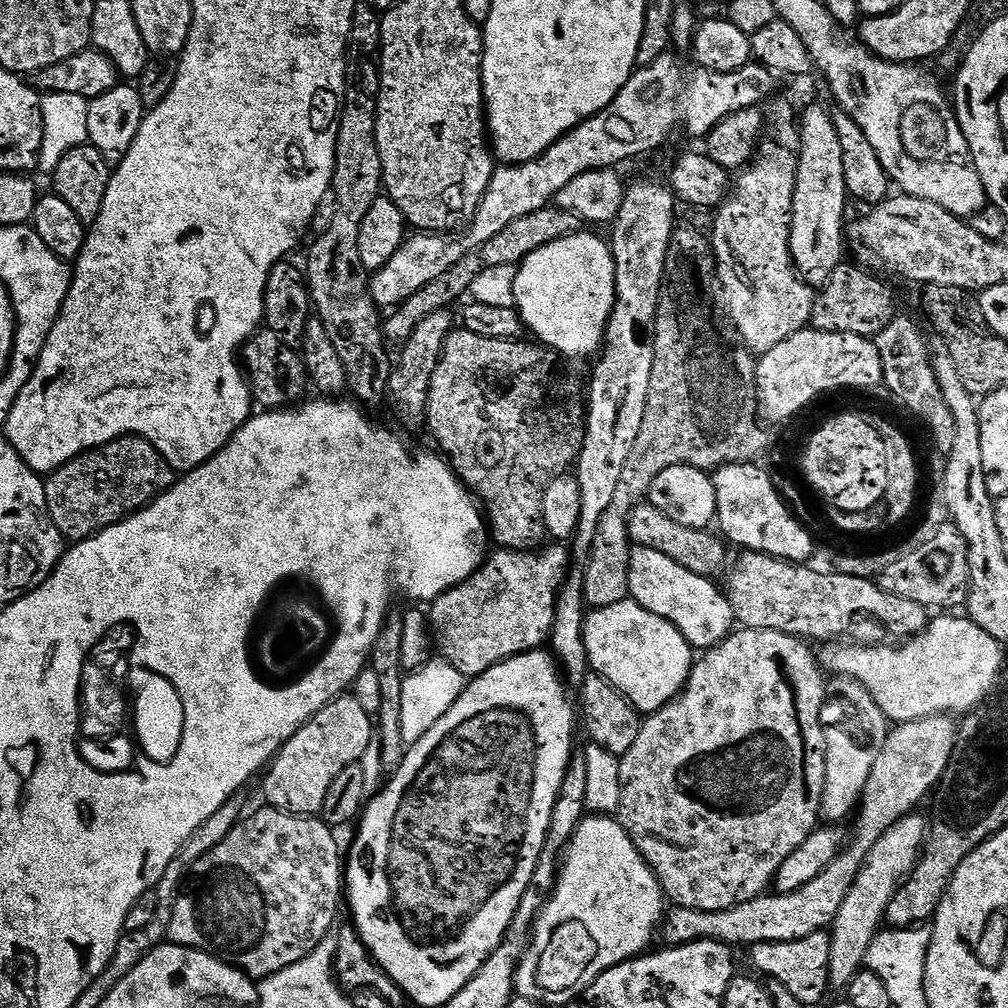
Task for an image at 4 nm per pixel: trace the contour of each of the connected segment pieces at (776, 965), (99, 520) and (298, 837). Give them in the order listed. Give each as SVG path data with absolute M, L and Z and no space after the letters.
M827 931L815 932L806 938L798 938L794 942L758 942L751 945L752 964L761 972L761 977L769 976L767 979L773 984L781 984L786 986L786 990L790 990L790 994L794 994L794 998L798 998L798 1002L802 1002L805 1006L812 1004L820 1004L824 1000L824 995L830 992L828 975L830 974L830 942L831 935Z
M120 436L66 462L44 480L44 489L54 526L58 526L65 541L79 542L147 508L173 483L172 467L149 440L141 436Z
M261 806L256 813L245 815L239 824L210 850L192 867L190 873L190 884L192 880L192 892L185 891L177 895L176 904L172 908L172 921L168 927L167 939L174 944L181 944L187 948L197 948L200 952L209 952L211 956L216 956L235 968L241 968L247 976L252 977L257 982L264 981L268 976L278 974L279 971L286 970L288 966L302 962L319 945L324 938L330 935L334 925L337 923L336 911L342 908L342 881L345 879L346 872L342 867L342 848L336 841L337 833L319 815L303 816L302 814L290 814L277 808Z

